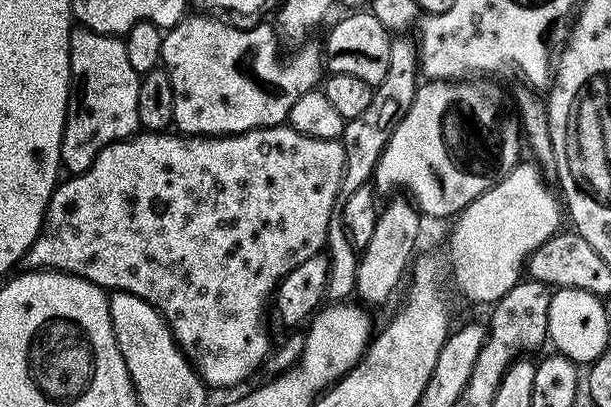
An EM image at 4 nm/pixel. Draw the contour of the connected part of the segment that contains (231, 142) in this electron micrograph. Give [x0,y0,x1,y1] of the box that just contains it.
[24,125,345,388]

